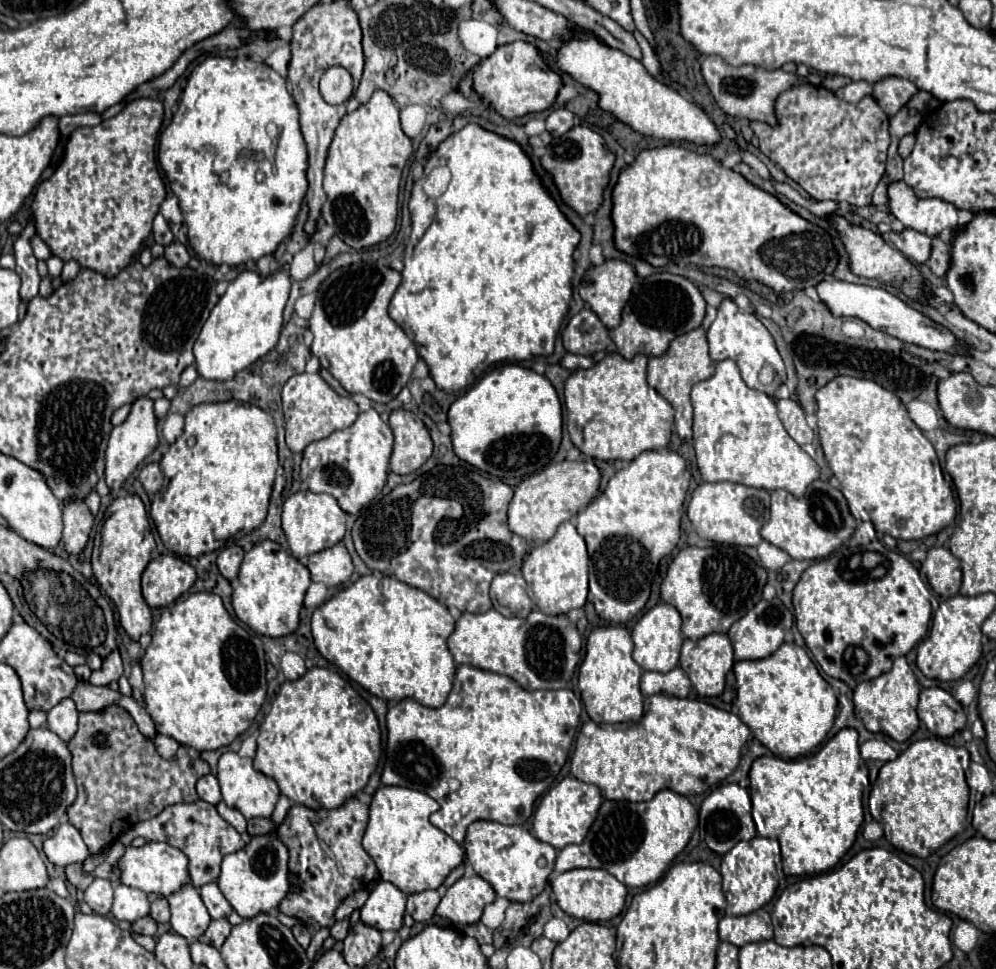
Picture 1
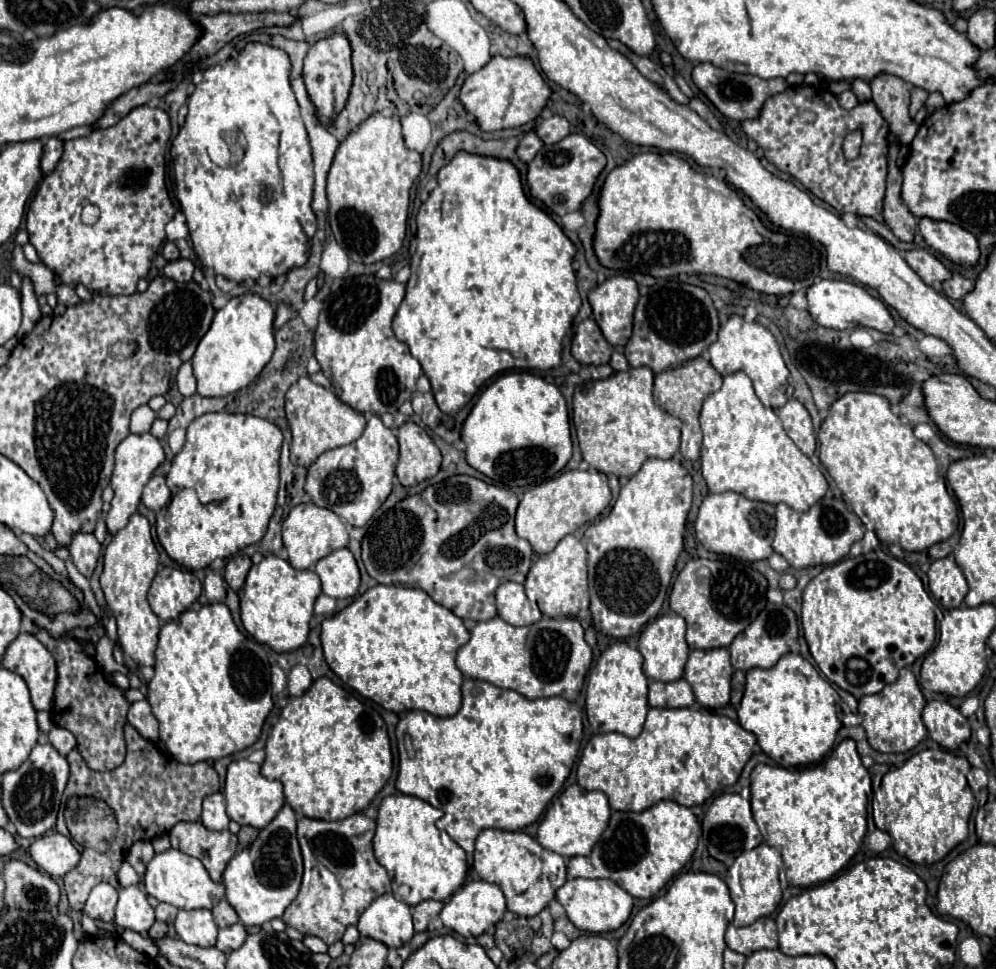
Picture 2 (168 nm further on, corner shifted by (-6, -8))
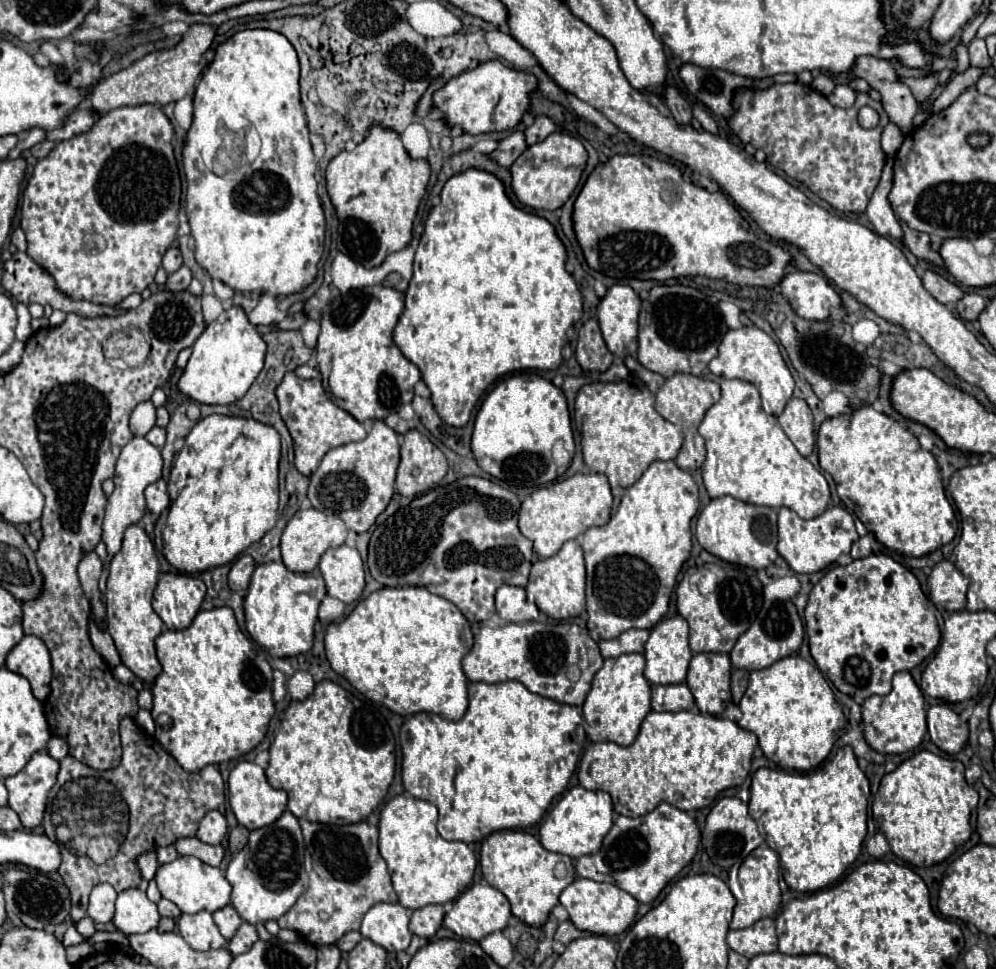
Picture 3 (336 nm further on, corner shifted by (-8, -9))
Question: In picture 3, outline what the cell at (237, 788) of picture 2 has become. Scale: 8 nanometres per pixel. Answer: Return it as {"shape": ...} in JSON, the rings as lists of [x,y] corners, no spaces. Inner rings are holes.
{"shape":[[[240,761],[228,777],[228,803],[238,819],[240,825],[244,825],[246,829],[260,829],[266,827],[270,823],[274,823],[286,809],[286,791],[282,789],[274,789],[264,775],[264,769],[252,761]]]}

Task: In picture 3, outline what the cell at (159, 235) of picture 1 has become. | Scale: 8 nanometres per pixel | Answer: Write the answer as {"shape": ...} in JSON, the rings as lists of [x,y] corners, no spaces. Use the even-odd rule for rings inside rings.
{"shape":[[[174,245],[170,247],[166,253],[164,253],[164,259],[162,259],[162,265],[166,269],[166,273],[174,273],[176,269],[182,267],[182,255],[180,255],[180,249]]]}

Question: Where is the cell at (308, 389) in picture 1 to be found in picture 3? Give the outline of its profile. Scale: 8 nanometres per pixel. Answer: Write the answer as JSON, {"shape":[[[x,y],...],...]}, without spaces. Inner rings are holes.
{"shape":[[[286,373],[284,381],[276,389],[276,397],[280,401],[280,415],[296,443],[296,449],[294,449],[296,461],[294,463],[302,475],[314,473],[316,467],[320,465],[322,457],[330,449],[352,443],[352,441],[362,441],[366,437],[364,425],[328,399],[328,395],[322,387],[322,379],[300,379],[294,373]]]}

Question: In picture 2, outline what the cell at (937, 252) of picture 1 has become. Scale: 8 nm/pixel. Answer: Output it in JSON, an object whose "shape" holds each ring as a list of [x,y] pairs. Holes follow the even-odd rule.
{"shape":[[[958,272],[952,274],[952,280],[944,282],[944,294],[952,300],[962,300],[968,292],[972,292],[974,284],[968,278],[962,278]]]}

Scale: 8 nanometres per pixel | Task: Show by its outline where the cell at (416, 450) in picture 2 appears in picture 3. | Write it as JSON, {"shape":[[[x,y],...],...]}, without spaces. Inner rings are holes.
{"shape":[[[416,429],[404,435],[400,455],[396,489],[404,497],[414,497],[432,489],[448,473],[446,455]]]}

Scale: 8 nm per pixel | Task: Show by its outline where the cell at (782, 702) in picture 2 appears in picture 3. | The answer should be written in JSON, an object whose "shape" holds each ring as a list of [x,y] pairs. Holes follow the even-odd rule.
{"shape":[[[790,655],[790,657],[776,661],[774,665],[766,667],[766,669],[752,671],[748,689],[740,701],[740,711],[742,711],[742,719],[738,721],[738,725],[742,729],[756,733],[764,755],[786,771],[812,771],[812,769],[816,769],[832,751],[832,747],[838,739],[838,731],[846,723],[846,717],[844,717],[840,705],[836,703],[834,691],[830,689],[828,681],[820,673],[820,669],[810,665],[808,661],[804,661],[800,655]]]}

